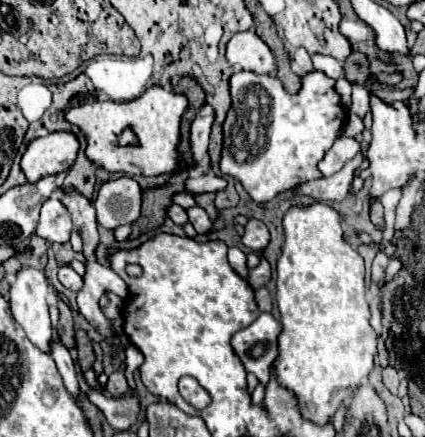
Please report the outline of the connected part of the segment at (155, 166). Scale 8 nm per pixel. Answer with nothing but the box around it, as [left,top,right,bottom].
[64,86,188,176]

